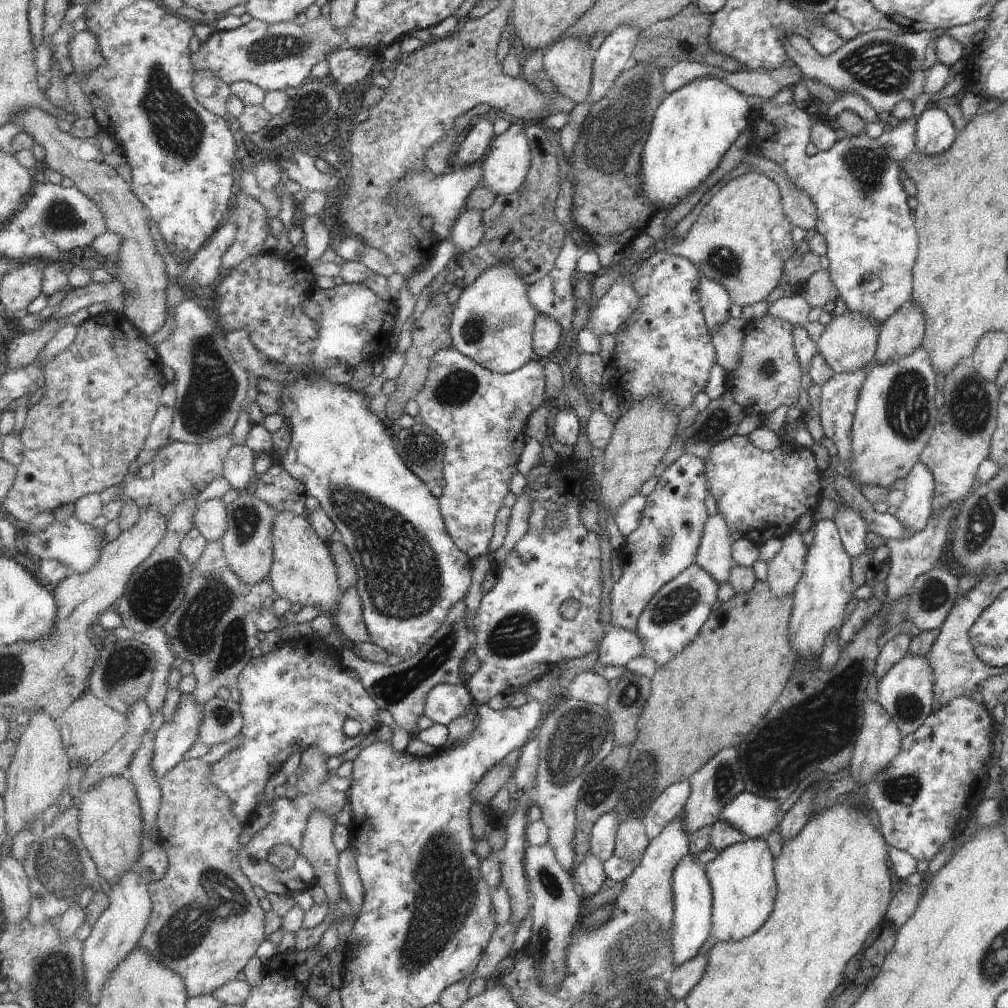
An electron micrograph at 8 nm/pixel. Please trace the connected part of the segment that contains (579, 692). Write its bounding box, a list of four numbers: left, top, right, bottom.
[570,671,614,708]

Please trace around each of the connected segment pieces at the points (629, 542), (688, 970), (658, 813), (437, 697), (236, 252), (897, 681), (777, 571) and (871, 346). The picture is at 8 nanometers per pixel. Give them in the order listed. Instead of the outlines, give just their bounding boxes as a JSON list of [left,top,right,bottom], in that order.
[[611,453,709,631],[669,953,708,1001],[644,781,693,841],[425,683,475,726],[222,190,272,276],[878,653,934,737],[767,531,807,597],[816,310,879,374]]

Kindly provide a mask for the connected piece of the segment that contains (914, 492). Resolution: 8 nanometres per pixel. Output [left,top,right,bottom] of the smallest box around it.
[894,462,935,538]

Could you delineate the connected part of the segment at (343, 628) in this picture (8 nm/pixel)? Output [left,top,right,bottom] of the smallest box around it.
[335,586,372,647]

